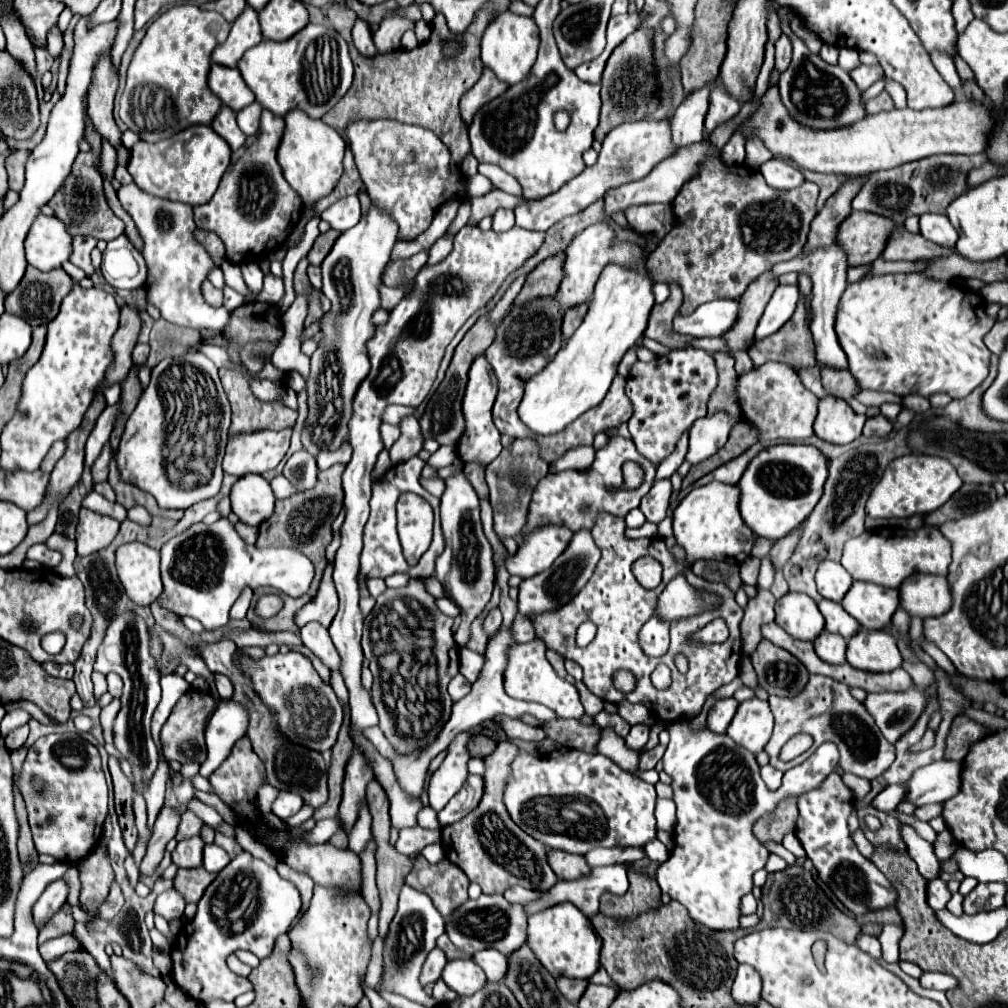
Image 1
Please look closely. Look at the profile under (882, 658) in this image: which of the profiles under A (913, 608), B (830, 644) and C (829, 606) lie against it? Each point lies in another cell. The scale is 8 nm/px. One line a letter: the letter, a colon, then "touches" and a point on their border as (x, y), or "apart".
A: apart
B: touches (845, 650)
C: touches (854, 634)

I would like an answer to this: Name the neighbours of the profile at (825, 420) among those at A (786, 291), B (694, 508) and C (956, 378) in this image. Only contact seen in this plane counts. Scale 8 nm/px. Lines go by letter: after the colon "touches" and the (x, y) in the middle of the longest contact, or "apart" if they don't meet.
A: apart
B: apart
C: apart

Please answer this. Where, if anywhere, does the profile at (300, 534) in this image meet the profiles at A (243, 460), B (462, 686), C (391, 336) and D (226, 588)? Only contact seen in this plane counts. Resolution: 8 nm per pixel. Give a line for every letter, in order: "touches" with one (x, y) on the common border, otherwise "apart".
A: apart
B: apart
C: touches (341, 484)
D: touches (298, 549)

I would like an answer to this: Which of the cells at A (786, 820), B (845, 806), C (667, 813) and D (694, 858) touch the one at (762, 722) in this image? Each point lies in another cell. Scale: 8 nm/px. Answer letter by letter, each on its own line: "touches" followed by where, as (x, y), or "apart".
A: apart
B: apart
C: apart
D: touches (738, 744)

